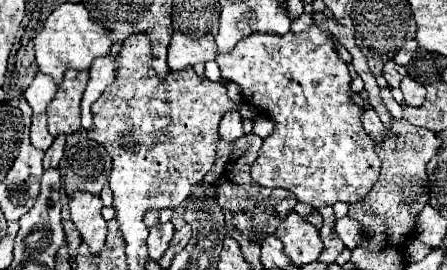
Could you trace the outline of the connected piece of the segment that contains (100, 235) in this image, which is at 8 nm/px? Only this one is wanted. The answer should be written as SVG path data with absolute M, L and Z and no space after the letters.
M76 192L70 200L70 216L80 230L84 242L90 246L92 254L100 254L104 248L104 218L100 214L100 196L88 192Z

